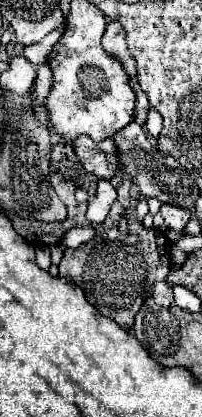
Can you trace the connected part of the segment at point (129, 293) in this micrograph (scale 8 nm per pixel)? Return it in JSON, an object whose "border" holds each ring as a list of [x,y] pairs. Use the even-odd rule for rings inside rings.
{"border":[[[140,227],[140,237],[138,237],[136,245],[124,245],[124,243],[114,243],[114,241],[104,241],[100,237],[94,237],[92,241],[84,243],[76,249],[66,249],[58,269],[60,269],[60,277],[72,279],[88,295],[86,299],[102,315],[114,319],[122,329],[130,329],[138,309],[142,307],[144,299],[150,293],[150,283],[154,283],[156,279],[166,279],[170,273],[170,249],[168,247],[170,245],[168,245],[168,239],[164,233],[160,233],[155,228],[144,229],[144,227]]]}

